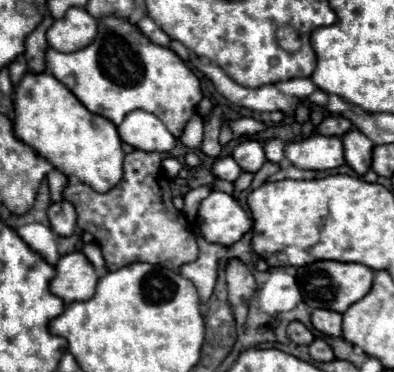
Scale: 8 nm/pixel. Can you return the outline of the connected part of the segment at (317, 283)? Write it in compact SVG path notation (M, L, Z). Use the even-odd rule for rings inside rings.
M334 260L314 262L310 266L300 268L296 274L302 300L310 308L326 308L326 310L334 310L340 314L350 304L358 302L360 298L364 298L370 292L372 278L374 278L374 270L364 264L344 264L344 262L334 262Z

